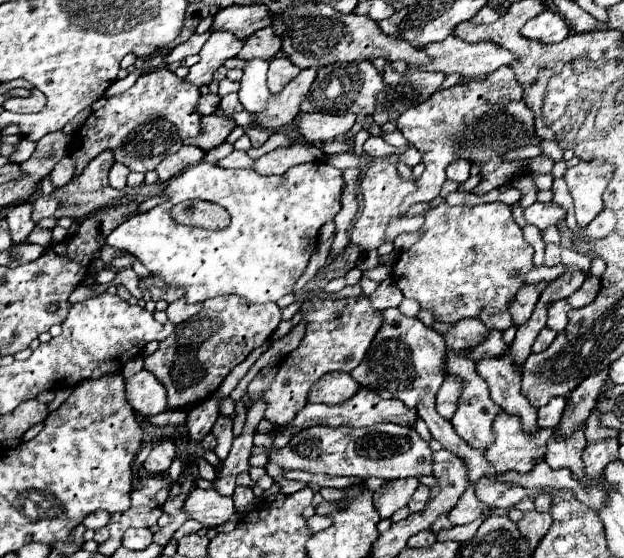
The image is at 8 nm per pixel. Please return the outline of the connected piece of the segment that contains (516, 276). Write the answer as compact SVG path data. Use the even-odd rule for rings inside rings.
M495 201L495 203L485 203L485 205L477 205L477 207L451 207L451 205L447 205L447 203L441 203L439 207L433 207L433 209L429 209L429 211L425 213L425 223L423 223L423 227L421 227L421 237L419 237L419 241L417 241L407 253L401 253L401 255L399 255L399 259L397 259L395 265L393 265L393 273L391 273L391 275L393 275L395 285L403 291L403 295L405 295L405 297L411 297L411 299L417 299L423 309L433 311L433 315L435 315L437 321L457 323L457 321L461 321L461 319L465 319L465 317L477 317L477 319L481 319L489 329L505 331L505 329L509 329L509 327L513 325L513 317L511 317L511 313L509 313L509 305L511 305L511 301L515 299L517 291L525 285L525 277L527 277L527 273L529 273L531 269L533 269L533 247L525 241L523 231L521 231L519 225L515 223L509 205L499 203L499 201Z

